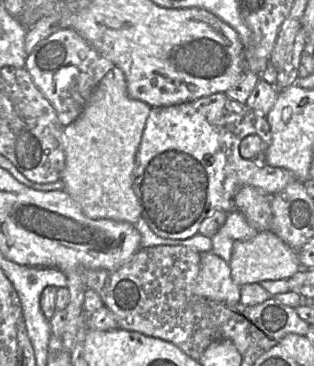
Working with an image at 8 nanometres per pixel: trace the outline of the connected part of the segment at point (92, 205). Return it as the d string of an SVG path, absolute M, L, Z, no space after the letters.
M114 67L92 92L79 117L63 129L64 191L91 219L136 224L141 206L133 191L135 156L151 107L129 97L123 71Z

